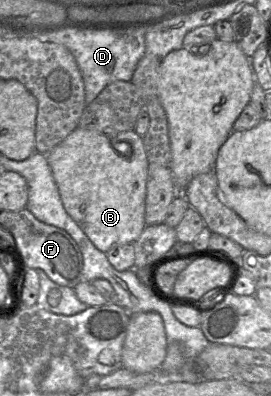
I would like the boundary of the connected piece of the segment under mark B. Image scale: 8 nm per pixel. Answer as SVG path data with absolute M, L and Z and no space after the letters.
M77 127L46 154L62 204L94 246L106 253L113 246L133 244L146 227L145 200L149 161L143 137L134 130L105 135Z

